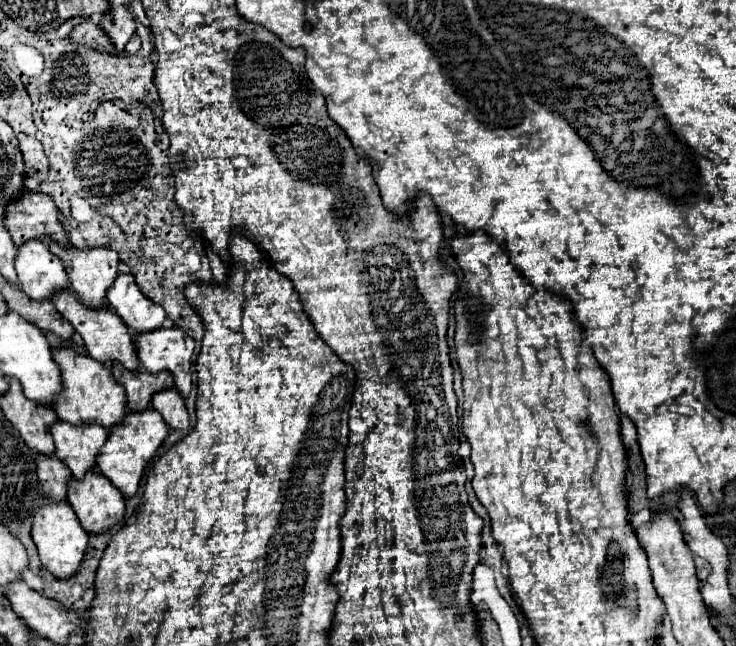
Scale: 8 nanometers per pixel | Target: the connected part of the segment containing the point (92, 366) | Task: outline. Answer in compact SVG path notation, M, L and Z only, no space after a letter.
M58 349L54 351L54 361L60 365L64 391L52 403L60 421L68 421L72 425L86 425L96 423L106 429L118 425L126 417L126 391L120 383L114 381L110 369L102 363L96 363L92 357L78 355L72 349Z

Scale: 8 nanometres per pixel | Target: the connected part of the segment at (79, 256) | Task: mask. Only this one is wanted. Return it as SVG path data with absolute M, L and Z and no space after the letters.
M48 241L48 247L62 259L66 271L68 271L68 279L72 283L72 291L78 295L80 303L90 307L90 309L100 309L104 307L106 301L106 291L108 287L116 281L118 277L118 265L120 265L120 257L116 251L108 249L108 247L96 247L96 249L76 249L76 247L60 247L54 241Z

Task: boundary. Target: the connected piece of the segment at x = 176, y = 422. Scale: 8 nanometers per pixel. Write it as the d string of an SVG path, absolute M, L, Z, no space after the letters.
M176 389L160 391L160 395L154 395L152 407L162 415L162 419L168 423L170 429L180 429L180 431L190 429L190 419L184 399Z

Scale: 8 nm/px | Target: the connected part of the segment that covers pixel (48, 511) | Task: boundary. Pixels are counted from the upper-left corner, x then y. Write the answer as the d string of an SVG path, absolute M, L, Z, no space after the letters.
M46 499L34 517L32 539L38 547L38 555L40 555L42 565L56 579L70 579L76 575L78 567L82 565L86 547L88 547L88 533L80 527L76 513L72 511L72 507L68 503L52 503L50 499Z

